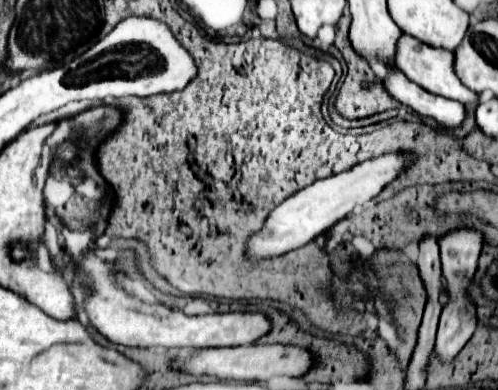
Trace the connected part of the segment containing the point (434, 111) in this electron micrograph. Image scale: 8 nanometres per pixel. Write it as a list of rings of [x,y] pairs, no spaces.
[[[387,67],[385,75],[381,77],[381,85],[385,87],[385,91],[389,91],[389,95],[393,95],[393,99],[411,107],[419,115],[433,117],[445,129],[455,129],[465,119],[465,109],[461,103],[425,91],[423,87],[401,75],[397,67]]]

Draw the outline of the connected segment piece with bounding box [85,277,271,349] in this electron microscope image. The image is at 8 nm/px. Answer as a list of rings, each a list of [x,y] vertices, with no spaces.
[[[95,277],[95,289],[85,299],[85,313],[89,323],[105,335],[109,341],[127,345],[127,347],[165,347],[165,349],[181,349],[181,347],[233,347],[233,345],[249,345],[259,341],[269,333],[269,317],[265,313],[211,313],[211,315],[185,315],[179,309],[171,309],[167,305],[153,305],[135,299],[121,285],[117,285],[109,277]]]

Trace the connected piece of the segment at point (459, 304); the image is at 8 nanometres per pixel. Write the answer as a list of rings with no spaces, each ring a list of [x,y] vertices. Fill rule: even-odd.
[[[459,229],[453,231],[439,241],[441,247],[441,265],[443,265],[443,279],[447,287],[447,305],[443,307],[441,319],[439,319],[439,329],[437,329],[437,343],[435,351],[443,361],[451,361],[457,357],[457,353],[465,347],[465,343],[471,339],[475,327],[477,327],[477,315],[475,315],[475,303],[471,301],[467,287],[477,271],[477,261],[481,255],[481,235],[475,229]]]

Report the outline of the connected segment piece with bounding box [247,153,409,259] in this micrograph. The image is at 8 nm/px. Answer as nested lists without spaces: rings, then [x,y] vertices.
[[[389,153],[389,155],[379,155],[377,159],[367,159],[363,163],[357,163],[349,171],[315,181],[313,185],[291,195],[271,211],[271,215],[265,221],[265,227],[247,241],[247,251],[253,257],[263,259],[263,257],[277,257],[287,251],[303,247],[305,243],[313,241],[329,227],[333,227],[337,221],[345,219],[357,205],[363,205],[369,199],[377,197],[385,185],[393,183],[393,179],[397,179],[397,175],[405,171],[405,163],[409,163],[409,155]]]

